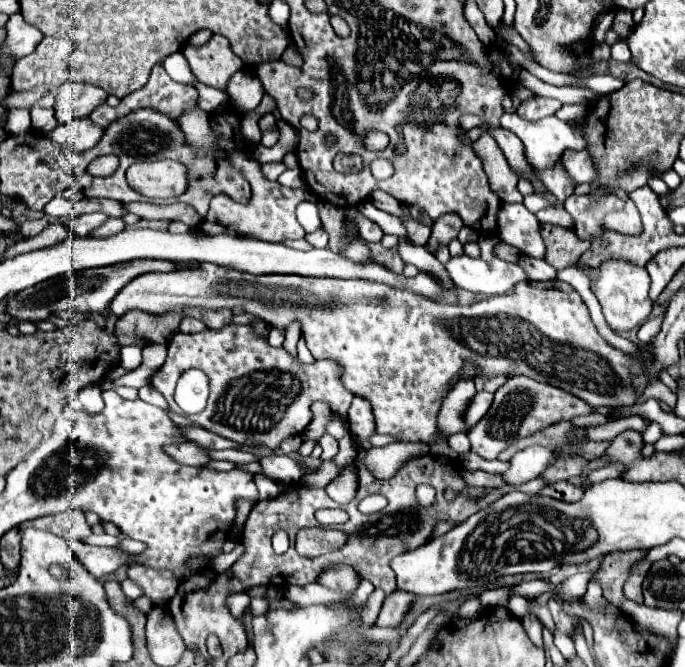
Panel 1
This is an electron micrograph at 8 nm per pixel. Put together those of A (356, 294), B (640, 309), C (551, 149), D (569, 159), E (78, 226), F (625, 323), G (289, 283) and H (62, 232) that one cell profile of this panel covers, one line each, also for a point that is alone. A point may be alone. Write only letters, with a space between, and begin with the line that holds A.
A G
B F
C
D
E
H

